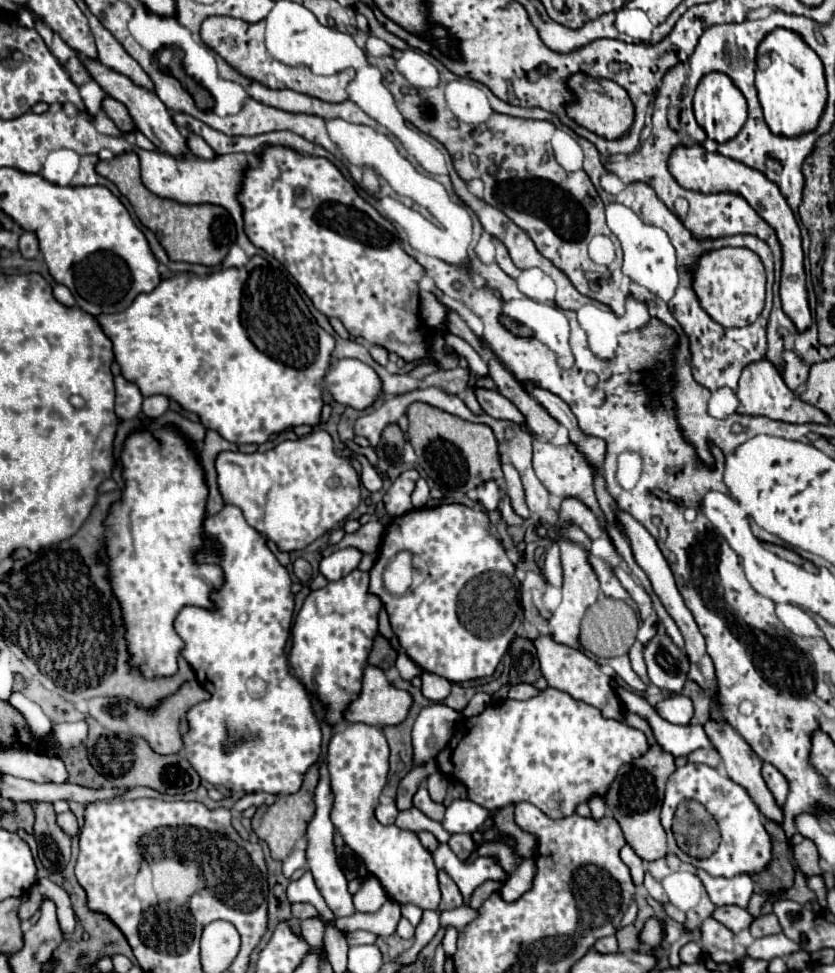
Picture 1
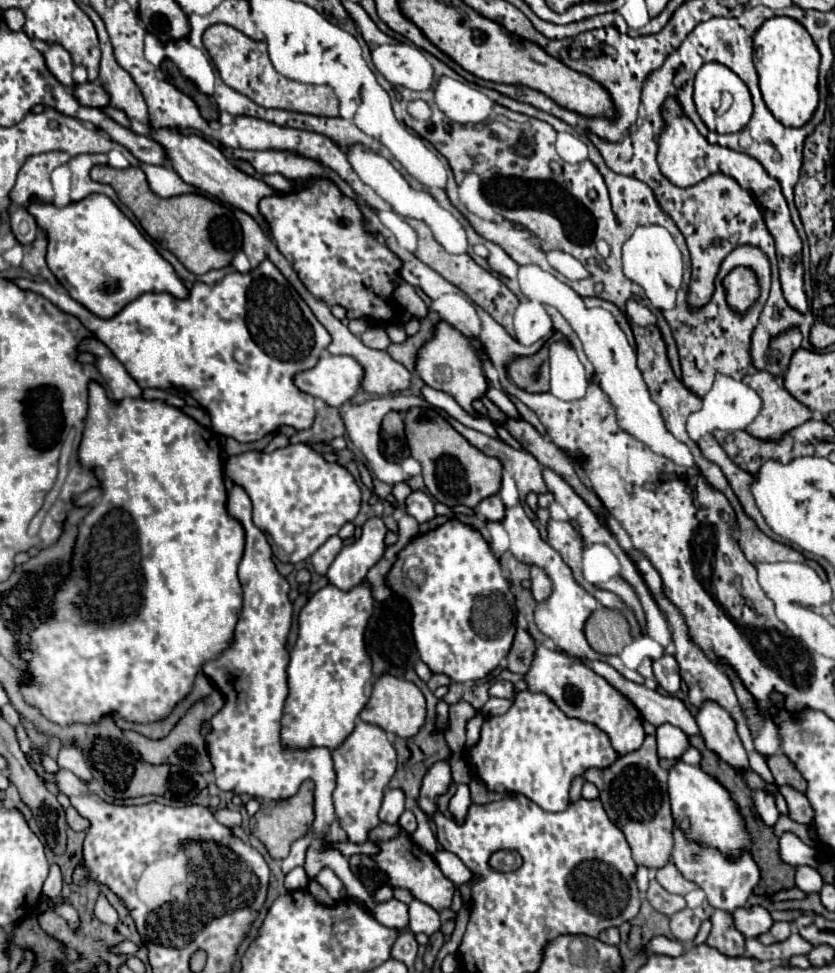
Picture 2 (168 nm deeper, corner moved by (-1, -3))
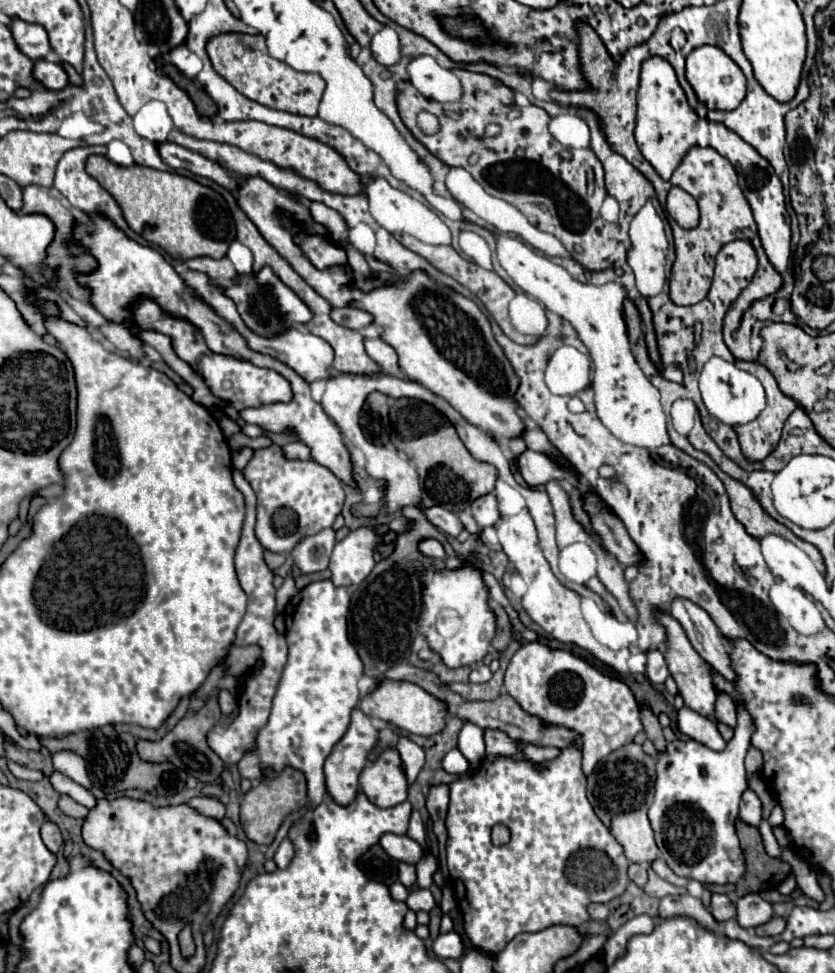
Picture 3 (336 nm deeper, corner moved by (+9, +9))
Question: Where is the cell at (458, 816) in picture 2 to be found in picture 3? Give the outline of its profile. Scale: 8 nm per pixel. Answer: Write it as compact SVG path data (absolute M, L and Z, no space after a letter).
M450 750L444 756L442 766L448 774L454 774L454 776L464 776L468 772L468 760L460 754L460 750Z

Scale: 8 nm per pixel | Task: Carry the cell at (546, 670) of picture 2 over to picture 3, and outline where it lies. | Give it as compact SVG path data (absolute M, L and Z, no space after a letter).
M540 642L522 644L508 664L504 686L528 714L572 728L584 736L584 776L608 752L632 742L642 730L640 708L630 688L620 680L600 674L594 666L566 650L554 650Z

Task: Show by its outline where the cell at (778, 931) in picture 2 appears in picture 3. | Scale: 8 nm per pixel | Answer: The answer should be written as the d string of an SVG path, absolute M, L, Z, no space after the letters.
M774 916L774 918L768 920L766 924L758 926L758 928L756 928L756 934L758 934L758 936L776 936L776 934L784 932L784 928L786 928L786 920L780 918L780 916Z

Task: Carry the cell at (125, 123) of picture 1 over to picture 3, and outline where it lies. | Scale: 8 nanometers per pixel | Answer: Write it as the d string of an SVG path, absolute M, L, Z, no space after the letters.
M40 60L34 64L34 76L42 82L48 90L62 90L70 84L66 70L60 64L52 64L48 60Z

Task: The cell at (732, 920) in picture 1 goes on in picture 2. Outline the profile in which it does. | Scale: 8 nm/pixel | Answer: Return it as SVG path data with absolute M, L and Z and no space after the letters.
M762 906L752 908L738 908L734 910L734 924L746 938L758 938L760 934L768 932L774 924L770 912Z

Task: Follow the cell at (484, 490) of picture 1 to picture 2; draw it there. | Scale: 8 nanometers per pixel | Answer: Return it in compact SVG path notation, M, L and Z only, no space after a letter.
M490 496L480 502L480 514L486 518L486 522L500 522L504 518L504 504L500 496Z

